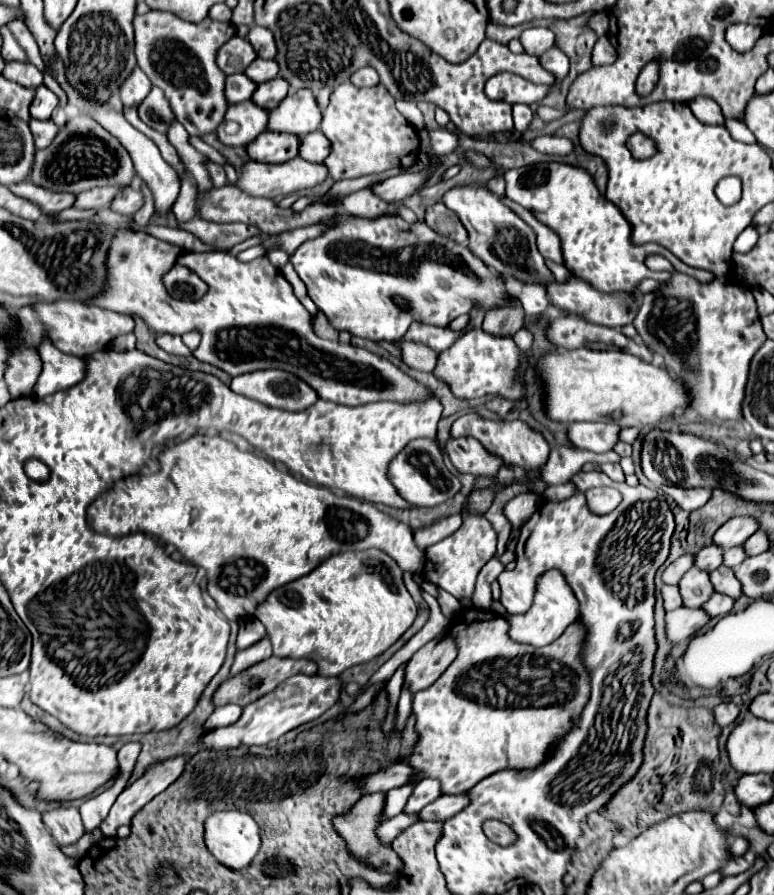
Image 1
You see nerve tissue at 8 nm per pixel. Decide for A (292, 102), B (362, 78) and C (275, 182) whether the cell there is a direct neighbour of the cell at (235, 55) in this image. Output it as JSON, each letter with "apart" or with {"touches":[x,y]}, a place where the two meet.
{"A":"apart","B":"apart","C":"apart"}

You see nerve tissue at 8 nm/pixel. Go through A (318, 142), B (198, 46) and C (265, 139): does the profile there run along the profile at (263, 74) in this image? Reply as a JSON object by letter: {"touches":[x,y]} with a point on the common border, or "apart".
{"A":"apart","B":"apart","C":"apart"}

